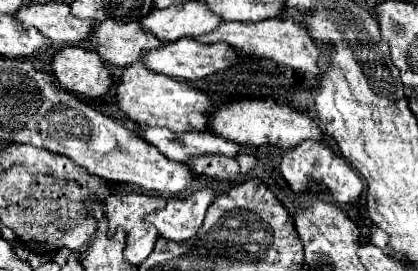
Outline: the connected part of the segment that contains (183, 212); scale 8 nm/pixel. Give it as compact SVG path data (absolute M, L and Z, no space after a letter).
M200 188L186 200L168 198L164 210L154 212L144 222L156 226L158 234L166 240L184 242L190 240L204 222L208 206L214 202L216 190L214 188Z

